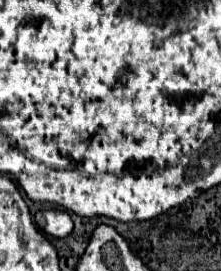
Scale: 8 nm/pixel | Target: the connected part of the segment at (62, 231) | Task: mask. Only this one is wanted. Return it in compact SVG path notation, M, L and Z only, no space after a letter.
M45 209L35 213L35 223L39 229L53 237L67 237L73 231L73 221L67 211L61 209Z

